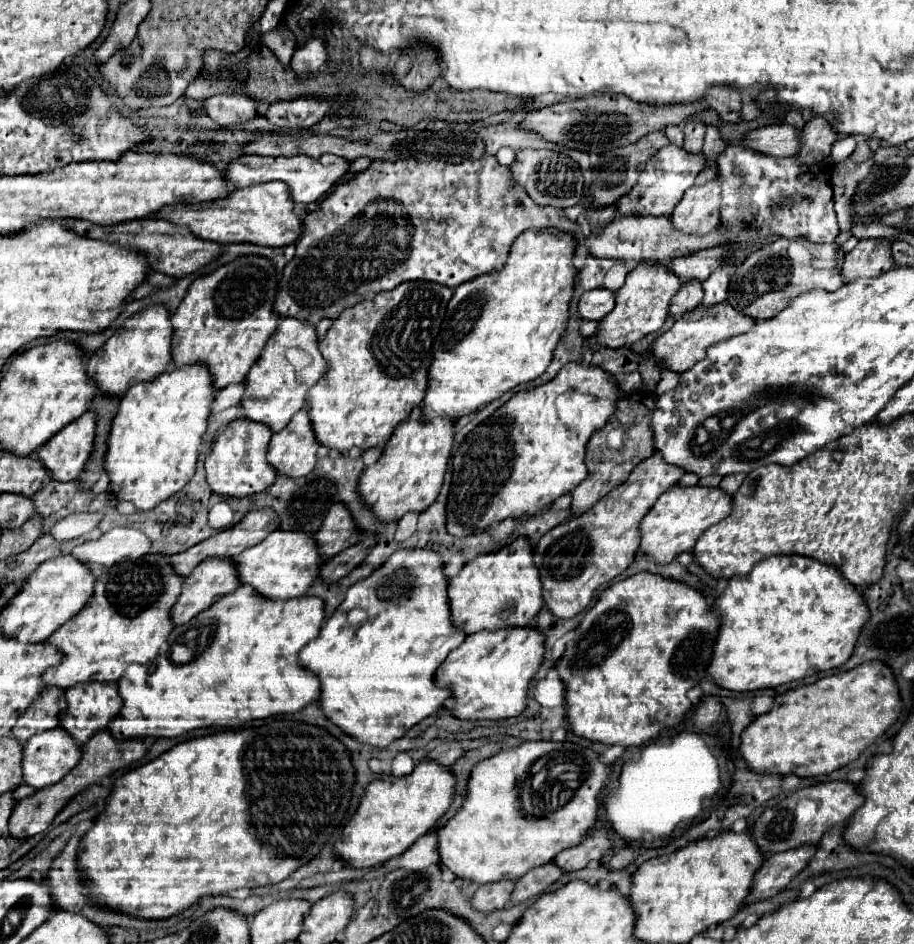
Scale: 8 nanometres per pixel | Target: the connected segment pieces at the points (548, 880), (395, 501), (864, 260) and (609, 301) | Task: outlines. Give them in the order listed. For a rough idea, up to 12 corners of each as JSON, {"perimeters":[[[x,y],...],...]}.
{"perimeters":[[[555,863],[517,879],[511,903],[541,895],[563,875]],[[401,421],[359,479],[385,521],[441,491],[455,423]],[[861,239],[845,255],[847,283],[895,265],[893,241]],[[593,289],[579,299],[579,317],[601,321],[615,291]]]}

